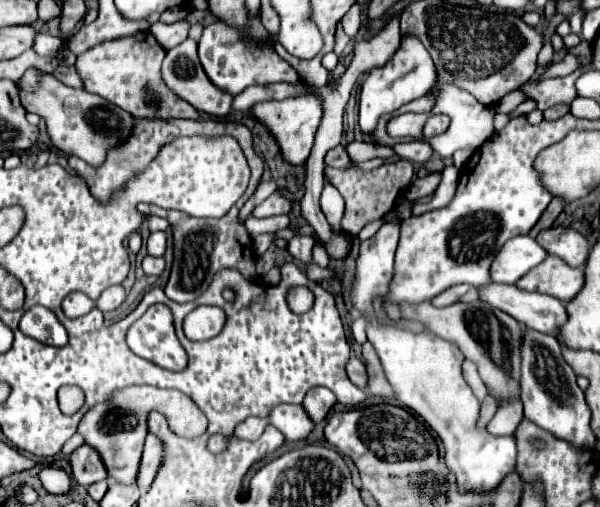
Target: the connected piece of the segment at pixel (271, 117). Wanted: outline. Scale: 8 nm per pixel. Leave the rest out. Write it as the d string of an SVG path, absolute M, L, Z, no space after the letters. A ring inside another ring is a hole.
M303 93L299 97L291 97L283 101L261 101L261 103L255 103L253 117L267 127L267 131L271 133L271 137L275 139L281 151L283 161L287 161L289 165L305 165L315 141L317 127L323 117L323 107L319 97L311 93Z

